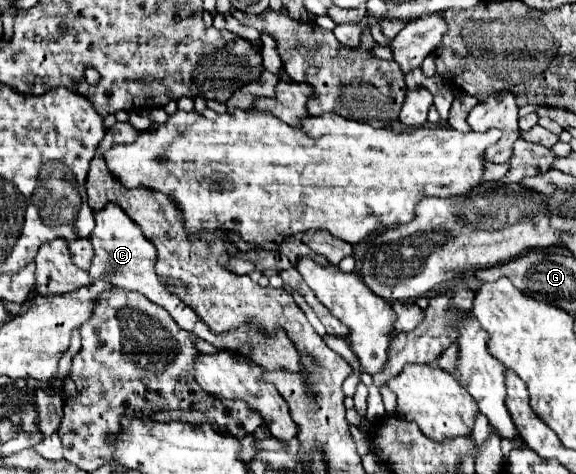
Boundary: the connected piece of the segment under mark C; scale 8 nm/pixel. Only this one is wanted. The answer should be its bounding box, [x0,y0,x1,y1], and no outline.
[88,204,214,340]

